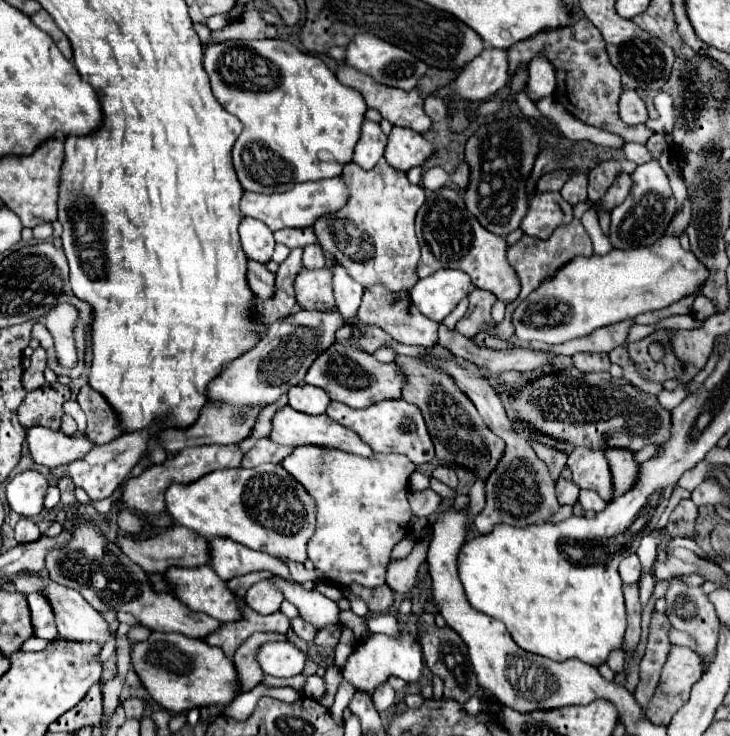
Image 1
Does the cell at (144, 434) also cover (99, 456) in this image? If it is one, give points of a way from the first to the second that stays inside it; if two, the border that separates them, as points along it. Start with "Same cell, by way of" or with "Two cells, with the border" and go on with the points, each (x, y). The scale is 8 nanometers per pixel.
Same cell, by way of (121, 442)

